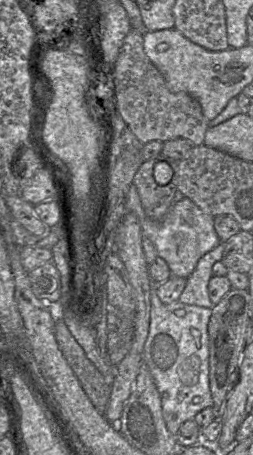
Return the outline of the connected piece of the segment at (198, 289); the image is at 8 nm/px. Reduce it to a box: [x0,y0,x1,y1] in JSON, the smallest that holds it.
[179,243,224,308]

